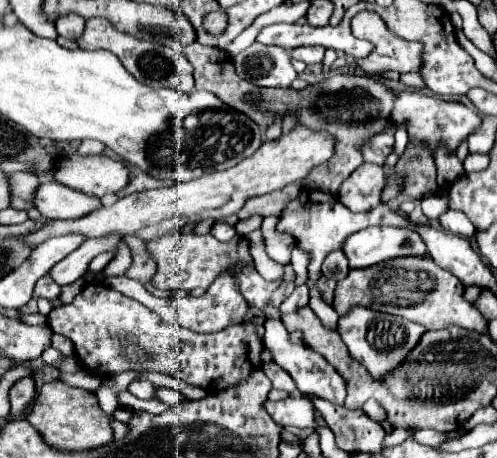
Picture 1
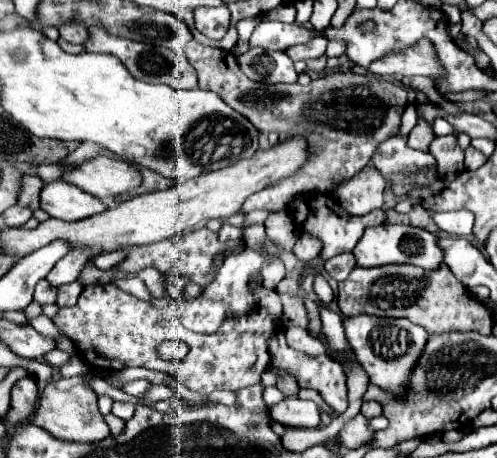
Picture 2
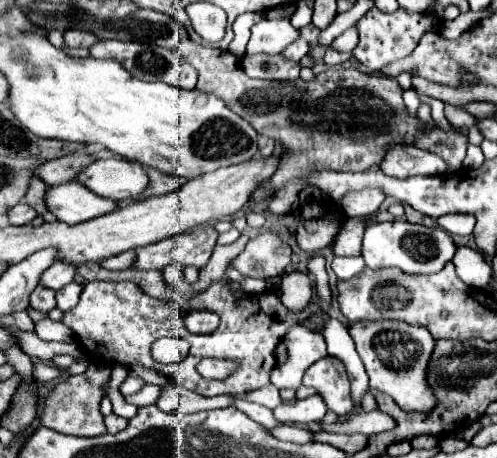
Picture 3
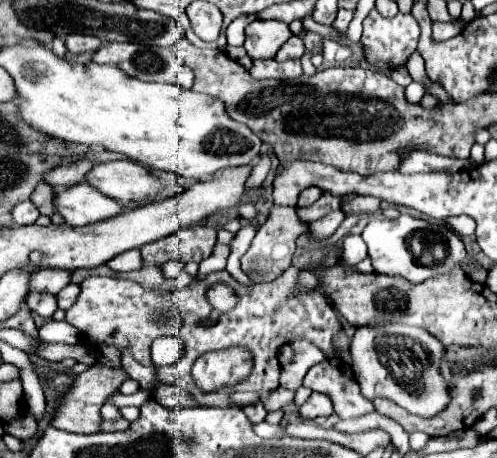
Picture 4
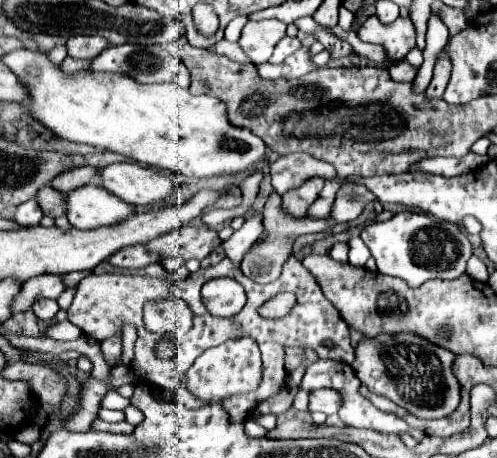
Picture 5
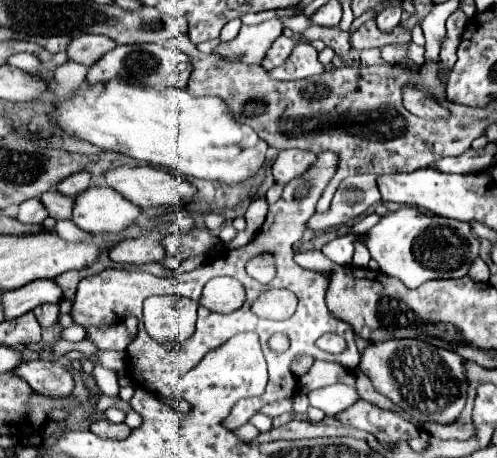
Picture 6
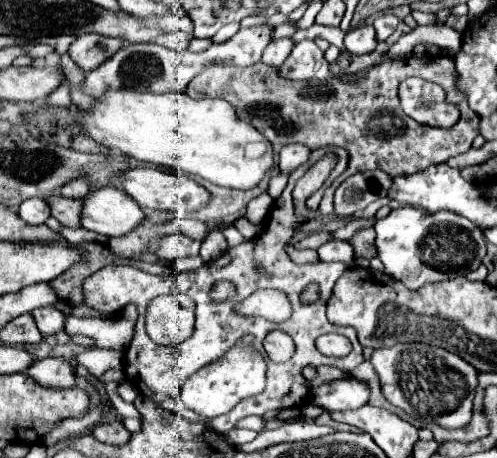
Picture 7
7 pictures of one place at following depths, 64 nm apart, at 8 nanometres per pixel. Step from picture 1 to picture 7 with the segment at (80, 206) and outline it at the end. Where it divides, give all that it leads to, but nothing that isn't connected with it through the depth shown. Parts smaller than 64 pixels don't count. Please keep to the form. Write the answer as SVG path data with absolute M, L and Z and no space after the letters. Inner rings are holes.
M114 186L98 188L82 202L82 228L104 236L124 236L144 220L140 206Z

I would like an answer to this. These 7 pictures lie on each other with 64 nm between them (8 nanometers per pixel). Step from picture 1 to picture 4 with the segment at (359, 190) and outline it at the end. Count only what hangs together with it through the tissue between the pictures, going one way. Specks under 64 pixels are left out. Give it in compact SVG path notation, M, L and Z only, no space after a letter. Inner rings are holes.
M356 196L352 200L346 200L342 204L342 212L346 212L346 216L358 216L358 214L372 214L380 210L380 202L374 196Z

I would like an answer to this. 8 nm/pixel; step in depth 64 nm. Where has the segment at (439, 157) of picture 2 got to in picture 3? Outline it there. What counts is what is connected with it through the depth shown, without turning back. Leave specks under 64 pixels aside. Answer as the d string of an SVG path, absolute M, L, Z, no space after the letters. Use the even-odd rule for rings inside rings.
M184 40L178 46L178 54L184 56L198 70L198 88L200 90L220 96L226 102L226 106L232 112L236 112L238 116L242 116L244 120L248 120L256 128L258 134L266 134L274 140L280 140L282 148L292 152L292 160L288 160L288 164L284 164L284 168L280 168L280 172L276 172L276 176L272 176L268 180L268 184L264 184L260 190L256 190L252 194L252 198L250 198L252 204L262 204L266 200L272 200L276 196L276 192L282 190L290 180L304 178L314 170L336 170L336 172L368 170L370 166L380 162L380 156L384 156L384 148L388 148L388 144L394 144L396 140L404 140L408 144L426 148L432 154L438 154L448 164L448 172L456 172L462 168L468 140L458 132L440 132L434 126L430 132L422 130L420 120L408 116L404 100L402 100L404 90L400 88L400 84L394 78L364 74L360 70L348 68L348 70L326 70L326 72L314 76L314 80L310 80L310 82L298 84L298 80L296 80L296 84L288 86L288 82L252 80L244 74L240 60L234 54L218 50L218 48L210 48L210 46L200 46L192 40Z

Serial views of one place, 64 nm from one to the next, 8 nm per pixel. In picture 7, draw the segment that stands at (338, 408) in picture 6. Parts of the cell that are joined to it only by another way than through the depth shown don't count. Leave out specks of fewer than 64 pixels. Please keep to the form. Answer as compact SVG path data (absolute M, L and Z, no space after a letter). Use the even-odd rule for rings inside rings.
M354 378L336 380L336 384L326 384L326 386L312 390L308 396L308 402L328 412L360 408L362 404L368 402L368 388L366 384Z

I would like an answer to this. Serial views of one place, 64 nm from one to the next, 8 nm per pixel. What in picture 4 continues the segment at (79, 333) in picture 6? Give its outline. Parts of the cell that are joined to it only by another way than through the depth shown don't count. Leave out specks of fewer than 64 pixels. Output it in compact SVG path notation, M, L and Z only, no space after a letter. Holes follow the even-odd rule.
M48 320L46 324L42 324L42 328L38 330L38 338L42 342L64 342L64 344L78 344L78 332L76 328L72 328L68 322L56 322L56 320Z

